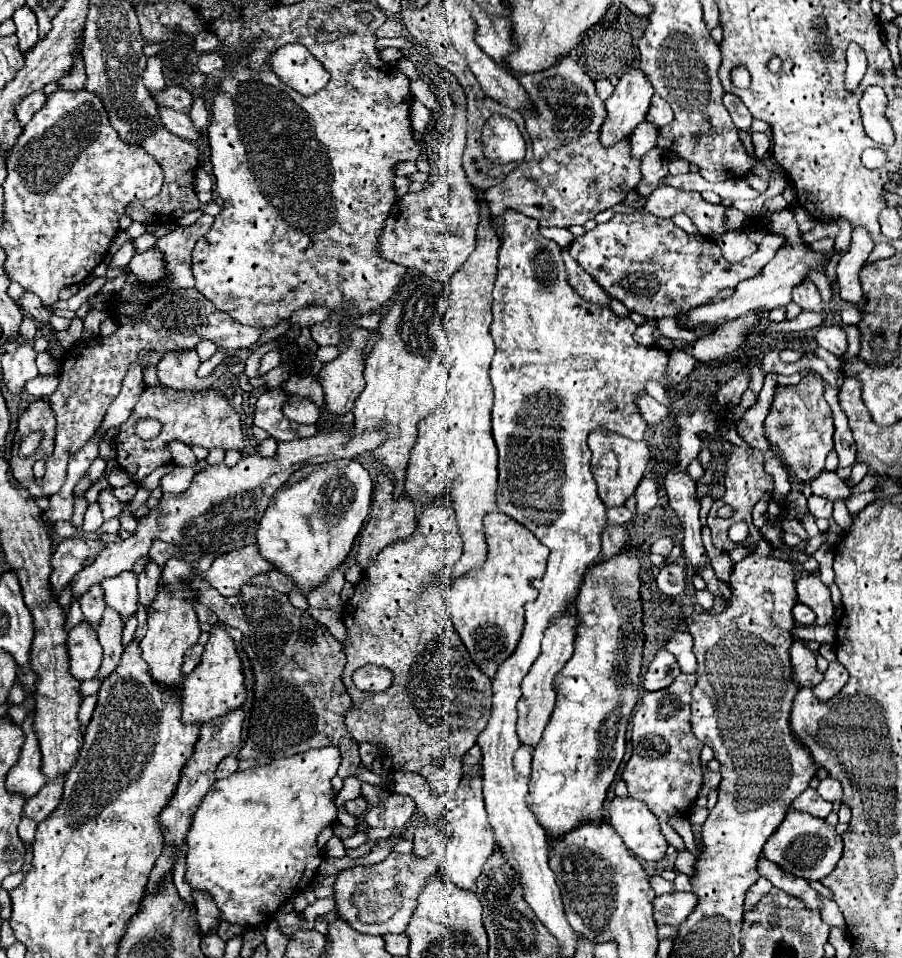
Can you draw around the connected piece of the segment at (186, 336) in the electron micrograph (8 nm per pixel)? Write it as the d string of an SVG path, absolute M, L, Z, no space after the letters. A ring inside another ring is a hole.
M196 288L170 292L154 300L142 314L142 322L132 322L124 316L116 316L114 308L110 308L108 314L118 320L118 330L112 336L98 336L74 344L62 358L58 390L48 398L56 414L56 448L46 460L46 472L42 476L42 490L48 496L56 494L62 488L70 456L76 454L100 428L106 408L120 392L128 364L136 360L136 354L140 350L154 350L154 356L150 356L150 360L146 362L158 364L166 348L194 348L198 340L206 338L212 340L218 348L240 350L254 346L264 334L262 328L240 324L230 314L216 310L214 304L210 304L210 300L206 300Z

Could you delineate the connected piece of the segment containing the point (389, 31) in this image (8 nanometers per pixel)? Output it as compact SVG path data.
M388 16L386 22L376 30L376 36L378 38L394 38L394 36L400 36L402 30L404 30L402 22L396 16Z

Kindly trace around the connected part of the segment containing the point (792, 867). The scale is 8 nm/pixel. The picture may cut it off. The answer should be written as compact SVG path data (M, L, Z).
M790 810L780 824L778 832L774 832L768 842L764 844L762 856L774 864L778 864L782 870L804 878L804 880L822 880L826 878L836 864L842 858L842 836L836 832L832 824L828 824L822 818L810 816L808 812L796 812Z

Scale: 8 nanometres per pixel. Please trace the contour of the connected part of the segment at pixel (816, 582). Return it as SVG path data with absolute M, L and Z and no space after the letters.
M804 574L796 582L798 602L810 606L816 614L816 624L824 626L834 616L834 606L830 600L830 590L814 574Z

